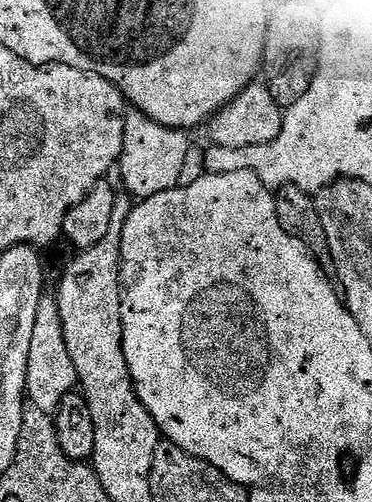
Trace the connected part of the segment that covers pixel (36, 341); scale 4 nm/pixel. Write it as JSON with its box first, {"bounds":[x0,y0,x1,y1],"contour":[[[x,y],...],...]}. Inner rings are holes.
{"bounds":[26,295,78,411],"contour":[[[44,295],[37,307],[33,329],[30,333],[27,353],[26,395],[42,411],[57,408],[63,396],[69,394],[78,383],[77,371],[68,353],[63,337],[62,321],[55,296]],[[74,386],[74,387],[73,387]]]}

